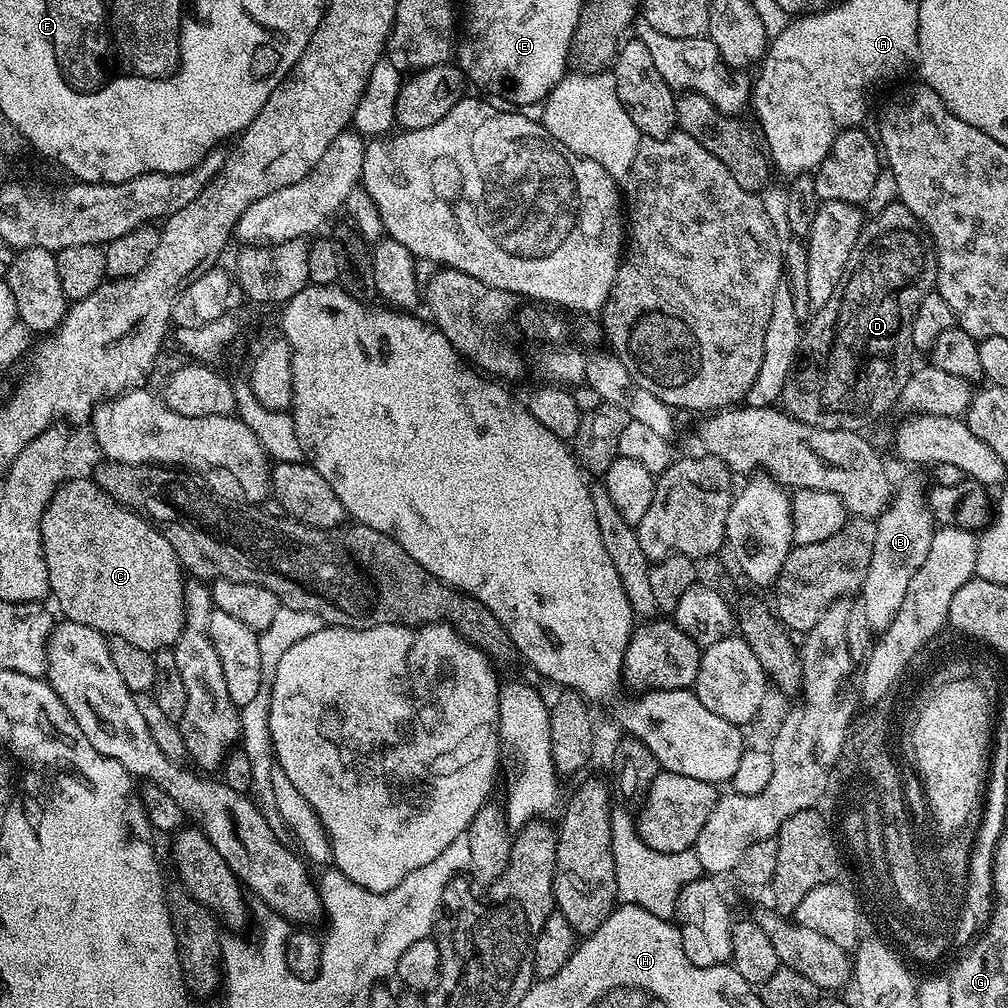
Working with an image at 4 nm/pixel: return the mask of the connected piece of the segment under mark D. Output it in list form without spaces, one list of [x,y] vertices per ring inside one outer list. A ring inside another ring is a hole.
[[[893,202],[884,208],[881,216],[876,216],[865,223],[864,228],[860,232],[859,246],[850,254],[850,262],[846,262],[846,270],[842,282],[838,286],[838,290],[834,290],[834,294],[830,298],[830,302],[826,302],[823,308],[819,309],[811,317],[812,325],[807,325],[806,331],[802,336],[802,359],[799,361],[798,367],[793,375],[788,377],[784,383],[784,393],[780,396],[779,403],[785,412],[792,418],[800,420],[802,423],[809,424],[810,427],[818,427],[822,430],[846,430],[860,432],[864,430],[867,424],[872,424],[879,418],[883,412],[888,412],[899,401],[900,396],[904,393],[904,387],[909,376],[914,371],[914,349],[906,348],[906,342],[912,342],[912,323],[914,322],[914,314],[918,310],[918,302],[922,302],[922,298],[926,298],[926,294],[933,291],[936,286],[936,250],[932,247],[932,238],[924,231],[923,224],[918,218],[914,218],[914,214],[906,207],[905,204]]]

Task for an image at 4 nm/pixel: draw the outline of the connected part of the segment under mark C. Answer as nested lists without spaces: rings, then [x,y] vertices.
[[[80,476],[77,480],[72,478],[65,479],[60,488],[54,494],[54,498],[50,498],[50,502],[46,506],[46,510],[42,514],[42,522],[40,523],[42,530],[42,546],[44,547],[44,557],[46,558],[46,570],[48,571],[48,590],[51,599],[56,599],[56,604],[60,607],[60,616],[65,620],[73,620],[74,622],[82,622],[82,626],[90,626],[94,630],[104,633],[107,637],[117,636],[118,638],[126,638],[131,645],[141,647],[142,650],[155,654],[161,650],[168,650],[175,645],[176,639],[182,634],[184,629],[184,586],[186,583],[186,572],[182,569],[182,562],[178,558],[178,554],[174,550],[174,546],[170,546],[170,542],[166,542],[166,538],[156,527],[155,523],[145,518],[139,511],[126,508],[118,503],[113,496],[106,494],[106,490],[102,490],[95,482],[95,479]]]

